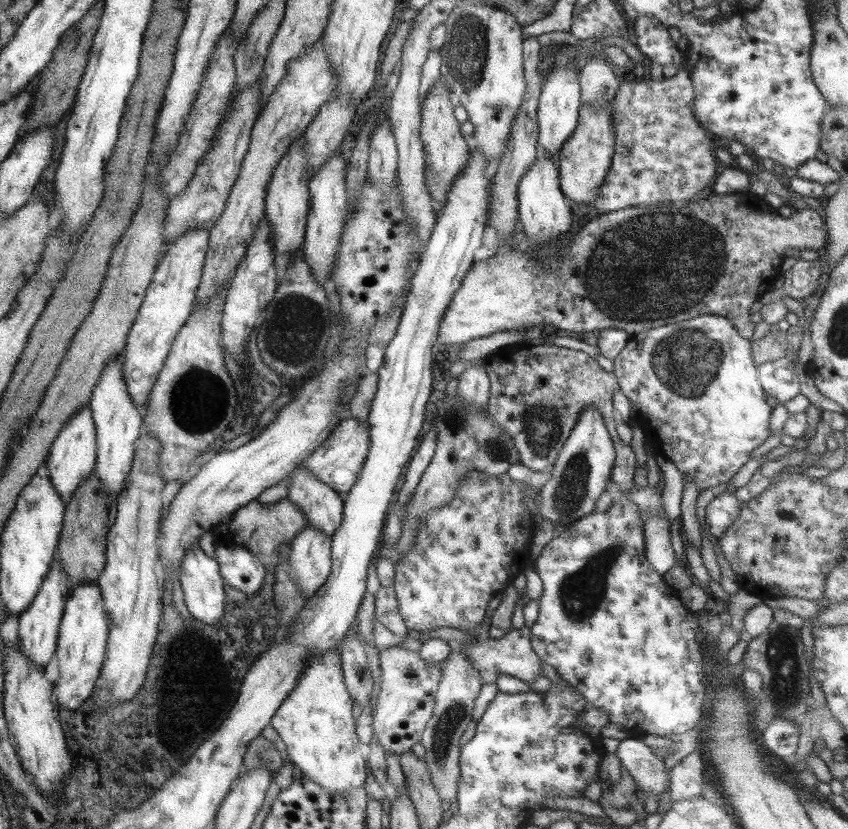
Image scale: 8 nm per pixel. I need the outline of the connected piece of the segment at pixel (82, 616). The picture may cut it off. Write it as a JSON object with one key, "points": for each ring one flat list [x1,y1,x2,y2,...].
{"points":[[95,583,75,587,64,603,54,652,58,677,52,681,51,687,52,702,56,709,76,711,95,690,107,648,106,613,102,605]]}

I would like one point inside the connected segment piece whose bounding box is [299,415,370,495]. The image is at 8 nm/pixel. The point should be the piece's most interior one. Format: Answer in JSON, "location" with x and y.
{"location":[337,462]}

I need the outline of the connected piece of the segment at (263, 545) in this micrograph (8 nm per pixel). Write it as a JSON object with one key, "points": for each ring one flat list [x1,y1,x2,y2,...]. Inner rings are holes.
{"points":[[286,498,274,503,259,503,252,500,231,515,228,532,234,543,249,550,250,554,258,560,267,561,275,556,277,546,295,538,295,535,305,528,306,524,305,516,295,508,295,504,291,504]]}

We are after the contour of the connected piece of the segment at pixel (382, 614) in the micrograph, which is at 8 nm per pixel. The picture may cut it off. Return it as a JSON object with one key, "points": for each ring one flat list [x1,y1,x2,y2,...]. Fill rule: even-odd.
{"points":[[381,587,375,594,374,619,382,626,385,626,389,633,401,639,403,644,408,644,408,630,404,626,399,609,397,608,396,597,391,587]]}

